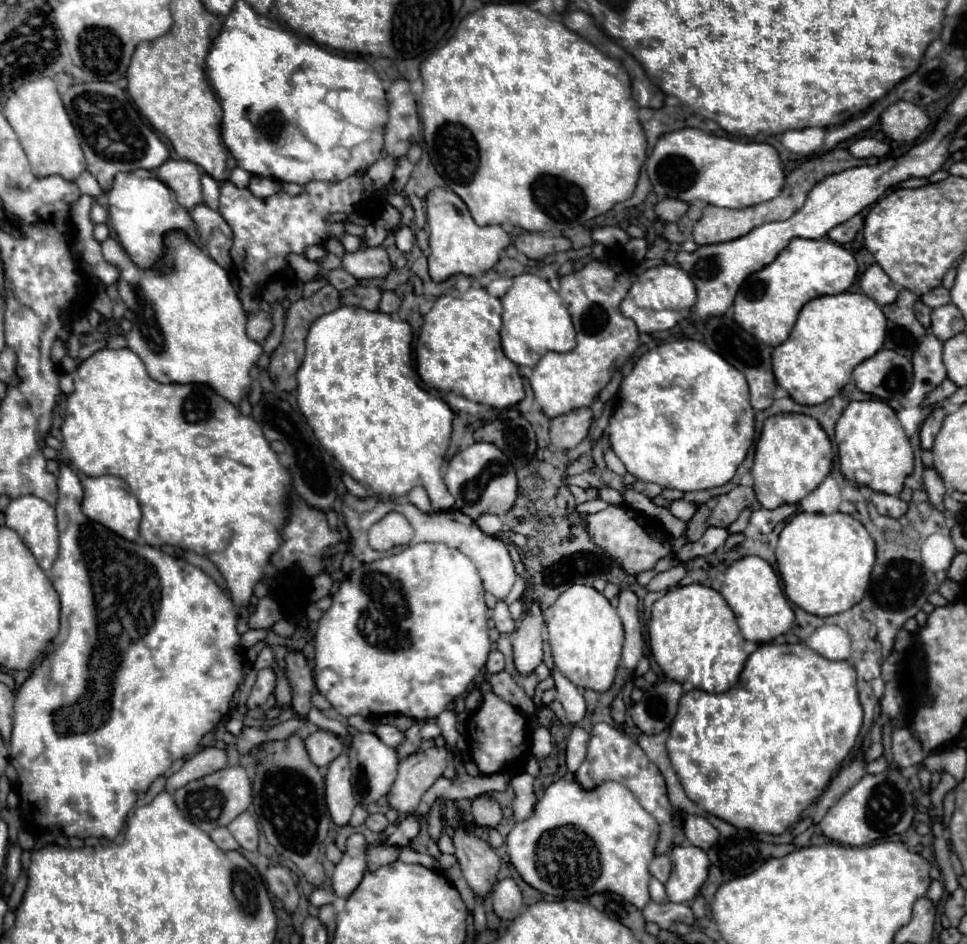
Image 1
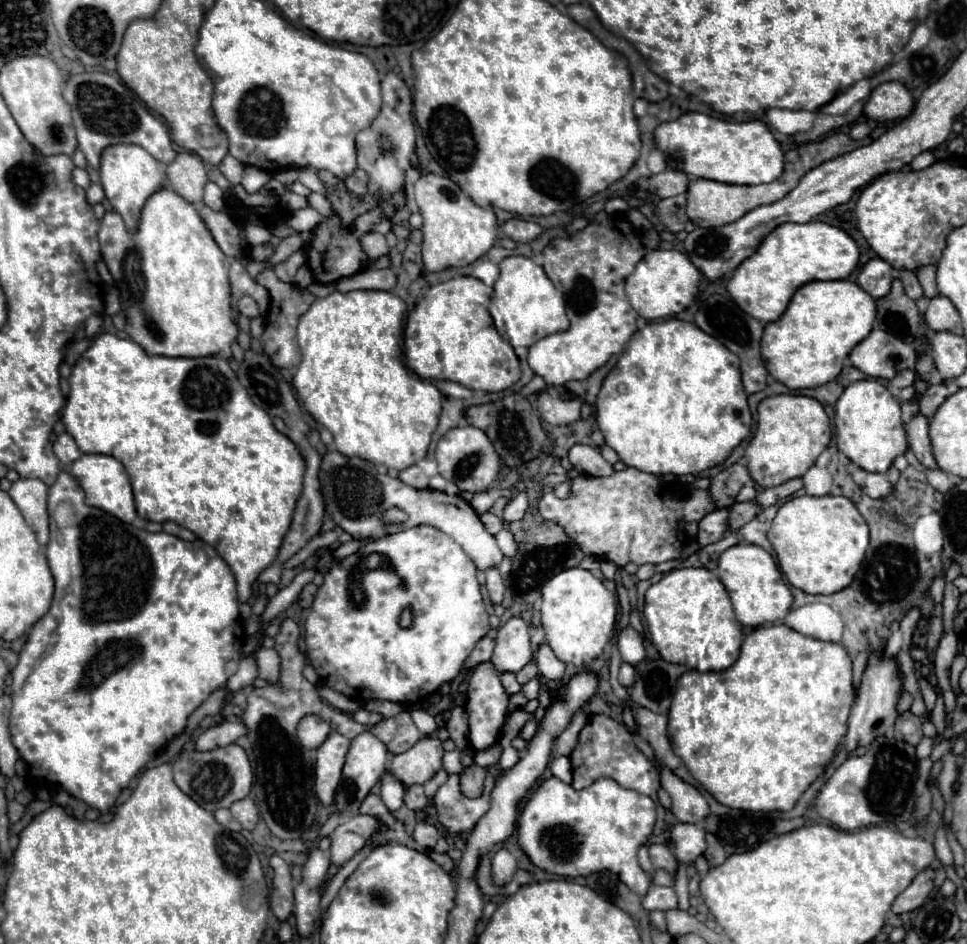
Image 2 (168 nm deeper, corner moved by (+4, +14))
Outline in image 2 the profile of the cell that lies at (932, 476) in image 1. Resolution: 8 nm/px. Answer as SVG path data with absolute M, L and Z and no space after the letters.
M917 413L911 423L907 425L907 439L909 439L909 447L915 453L915 457L927 467L933 469L937 467L933 453L931 453L931 443L929 443L929 435L927 435L927 425L929 419L923 417L923 413Z

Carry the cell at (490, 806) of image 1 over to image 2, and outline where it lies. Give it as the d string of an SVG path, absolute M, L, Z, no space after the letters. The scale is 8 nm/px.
M469 765L461 773L461 791L465 797L479 797L483 793L485 769L479 765Z

